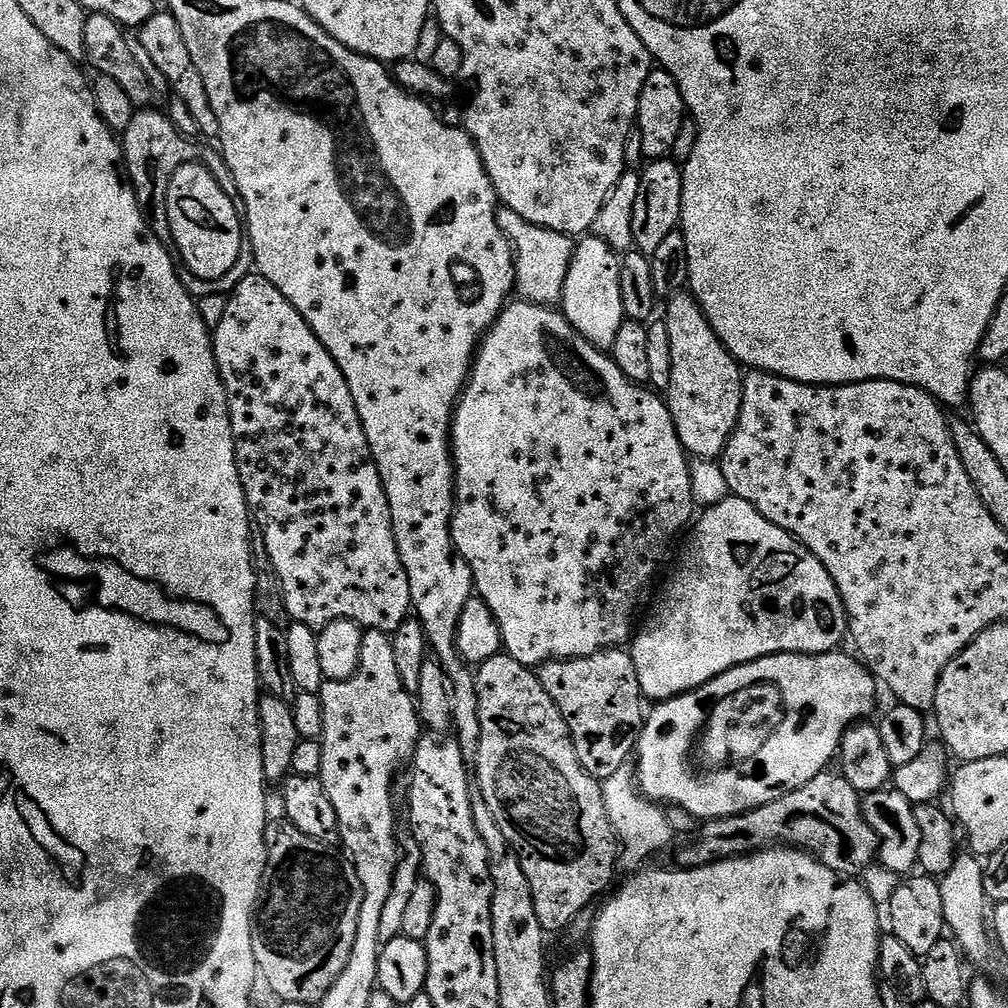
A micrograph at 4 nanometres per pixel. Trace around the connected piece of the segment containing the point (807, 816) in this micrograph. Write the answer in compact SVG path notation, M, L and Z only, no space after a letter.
M825 770L818 773L806 786L778 798L773 804L746 812L743 816L727 816L721 820L706 820L699 831L676 852L681 869L698 869L717 860L732 856L747 856L762 848L773 847L777 842L807 850L841 877L856 878L877 859L880 839L866 822L861 793L846 782L839 771Z

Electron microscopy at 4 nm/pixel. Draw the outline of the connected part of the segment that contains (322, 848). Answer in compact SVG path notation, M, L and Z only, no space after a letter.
M287 822L269 823L264 831L264 841L268 861L260 887L260 901L256 903L256 915L252 917L256 971L278 999L288 1004L316 1006L330 986L334 986L338 974L346 970L346 962L350 962L354 934L358 934L358 913L364 901L362 882L358 882L356 866L347 855L341 854L335 847L314 842L314 838L310 838L310 834L302 834L298 826Z

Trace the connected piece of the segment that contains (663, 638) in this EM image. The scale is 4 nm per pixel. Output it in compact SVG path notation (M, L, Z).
M729 494L725 500L718 502L712 508L703 509L691 532L692 537L689 538L688 545L685 546L684 553L676 564L676 573L668 580L668 589L661 594L660 601L653 606L652 613L648 616L648 624L642 625L641 628L639 625L630 644L630 655L634 662L634 670L638 674L640 694L645 701L672 700L683 692L692 692L695 688L701 688L706 682L722 675L726 670L736 668L739 664L748 664L763 656L777 656L783 652L800 652L804 656L817 656L823 652L835 652L843 645L840 643L848 636L848 615L838 594L838 586L834 586L834 578L830 578L826 566L822 566L818 558L811 556L806 546L799 544L786 530L774 526L774 522L762 518L762 514L758 514L758 510L750 506L750 502Z

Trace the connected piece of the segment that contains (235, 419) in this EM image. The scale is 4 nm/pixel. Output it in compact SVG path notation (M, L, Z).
M259 274L245 278L228 296L226 314L214 329L212 351L216 353L216 364L220 368L220 377L224 379L224 389L228 395L228 413L234 434L238 474L242 490L246 494L248 511L254 514L255 523L266 542L270 562L274 562L274 570L280 580L280 589L289 617L295 623L305 624L317 630L326 627L335 619L350 619L364 630L392 634L396 628L402 626L404 620L409 619L412 612L410 578L406 578L406 570L398 554L392 529L390 502L384 493L382 478L378 474L378 466L374 462L370 446L366 442L366 430L358 418L354 394L350 394L350 386L342 370L336 365L323 342L314 334L314 330L310 330L298 309L265 276Z

